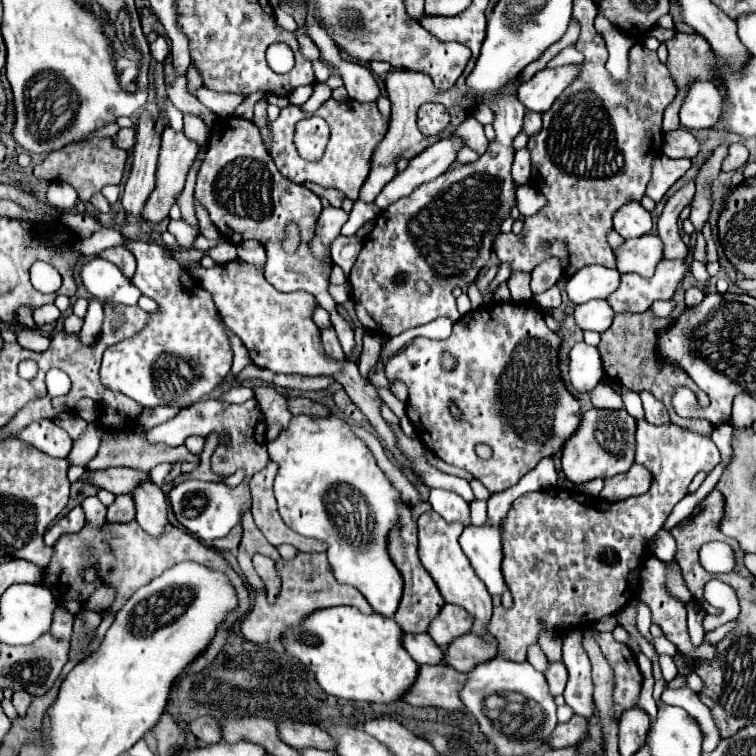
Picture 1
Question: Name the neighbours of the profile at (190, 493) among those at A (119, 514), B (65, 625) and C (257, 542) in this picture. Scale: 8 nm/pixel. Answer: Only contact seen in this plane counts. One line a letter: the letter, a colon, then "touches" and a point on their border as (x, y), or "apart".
A: apart
B: apart
C: touches (242, 516)

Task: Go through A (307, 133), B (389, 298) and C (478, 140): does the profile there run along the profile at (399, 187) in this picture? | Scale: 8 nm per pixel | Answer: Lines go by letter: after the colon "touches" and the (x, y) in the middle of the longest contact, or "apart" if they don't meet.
A: apart
B: touches (420, 185)
C: touches (457, 138)

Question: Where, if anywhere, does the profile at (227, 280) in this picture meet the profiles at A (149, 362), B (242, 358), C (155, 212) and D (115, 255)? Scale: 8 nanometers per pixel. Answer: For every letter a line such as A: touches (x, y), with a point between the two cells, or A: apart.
A: touches (204, 290)
B: touches (237, 336)
C: apart
D: apart

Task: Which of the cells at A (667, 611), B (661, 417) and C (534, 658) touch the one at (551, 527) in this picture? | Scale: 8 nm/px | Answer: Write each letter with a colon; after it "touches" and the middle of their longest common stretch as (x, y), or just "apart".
A: touches (639, 580)
B: touches (654, 423)
C: touches (528, 648)

